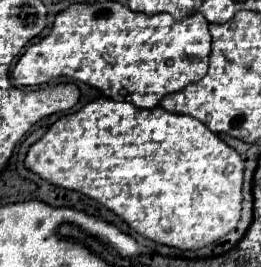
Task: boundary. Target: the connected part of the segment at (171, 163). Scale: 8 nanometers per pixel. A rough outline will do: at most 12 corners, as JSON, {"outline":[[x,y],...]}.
{"outline":[[102,96],[24,164],[144,238],[206,248],[244,162],[192,116]]}

